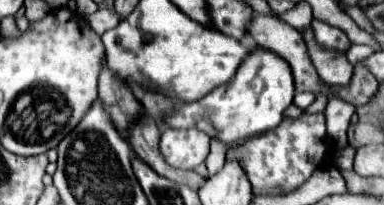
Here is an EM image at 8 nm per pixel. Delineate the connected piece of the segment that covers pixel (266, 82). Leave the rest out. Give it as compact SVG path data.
M255 47L241 61L231 81L215 87L199 101L179 107L173 115L165 119L165 123L177 129L197 127L209 137L219 137L227 145L239 145L249 137L275 129L283 119L283 111L293 103L293 93L295 87L289 65L285 65L285 61L273 51Z

